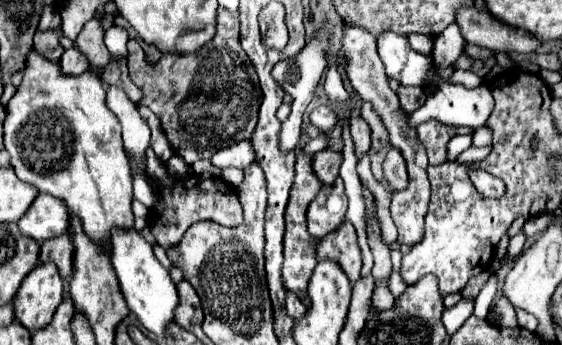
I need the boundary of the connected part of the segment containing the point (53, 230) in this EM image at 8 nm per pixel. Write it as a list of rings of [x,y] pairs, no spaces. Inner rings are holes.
[[[38,194],[30,210],[18,220],[18,228],[22,234],[34,238],[40,244],[52,236],[68,234],[70,228],[68,206],[62,200],[56,200],[56,196]]]

